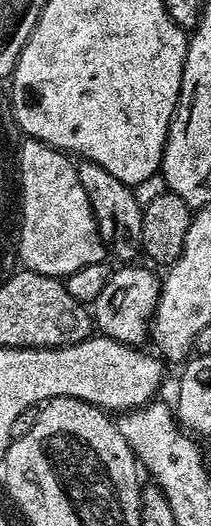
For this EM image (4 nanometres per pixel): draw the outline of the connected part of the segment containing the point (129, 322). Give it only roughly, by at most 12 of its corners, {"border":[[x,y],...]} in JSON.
{"border":[[119,266],[93,305],[102,335],[148,343],[160,277]]}

